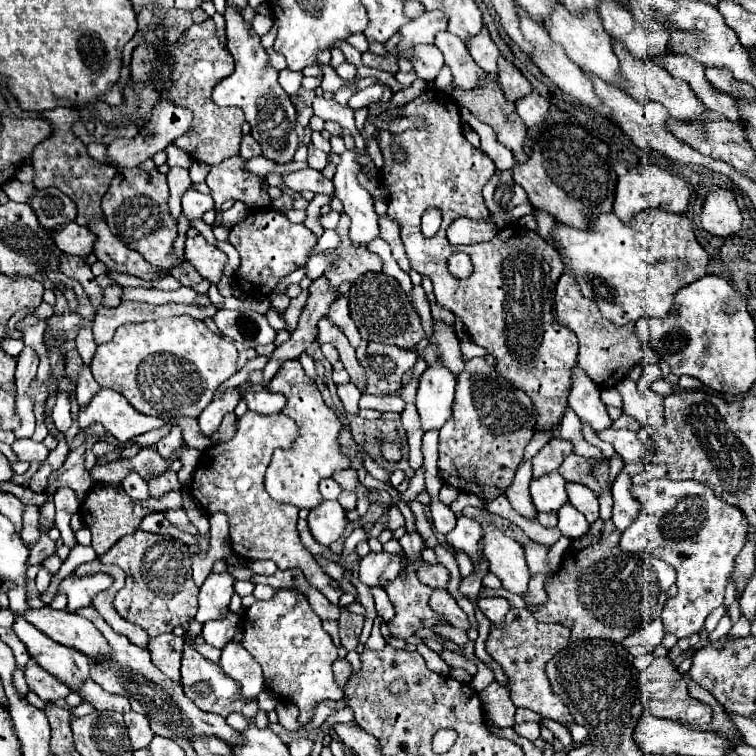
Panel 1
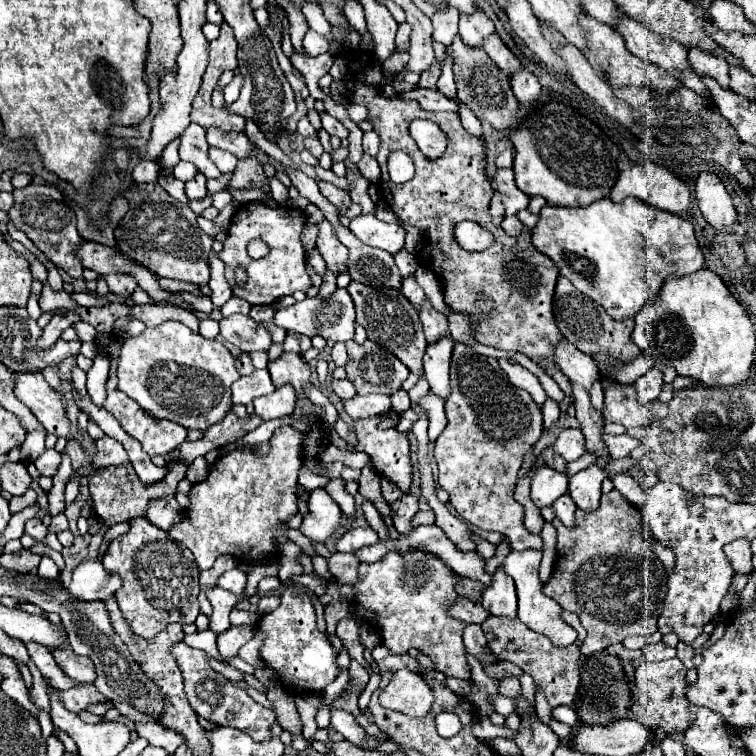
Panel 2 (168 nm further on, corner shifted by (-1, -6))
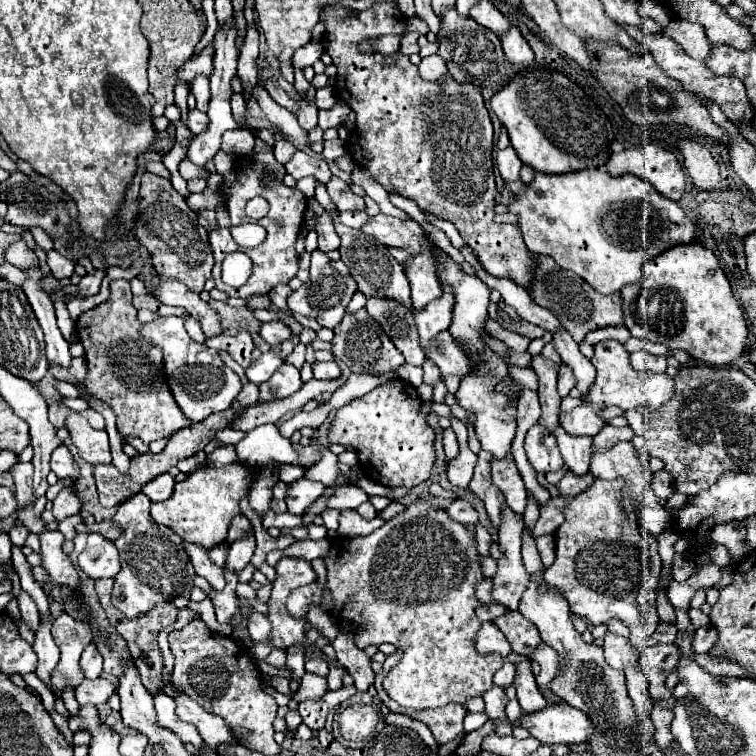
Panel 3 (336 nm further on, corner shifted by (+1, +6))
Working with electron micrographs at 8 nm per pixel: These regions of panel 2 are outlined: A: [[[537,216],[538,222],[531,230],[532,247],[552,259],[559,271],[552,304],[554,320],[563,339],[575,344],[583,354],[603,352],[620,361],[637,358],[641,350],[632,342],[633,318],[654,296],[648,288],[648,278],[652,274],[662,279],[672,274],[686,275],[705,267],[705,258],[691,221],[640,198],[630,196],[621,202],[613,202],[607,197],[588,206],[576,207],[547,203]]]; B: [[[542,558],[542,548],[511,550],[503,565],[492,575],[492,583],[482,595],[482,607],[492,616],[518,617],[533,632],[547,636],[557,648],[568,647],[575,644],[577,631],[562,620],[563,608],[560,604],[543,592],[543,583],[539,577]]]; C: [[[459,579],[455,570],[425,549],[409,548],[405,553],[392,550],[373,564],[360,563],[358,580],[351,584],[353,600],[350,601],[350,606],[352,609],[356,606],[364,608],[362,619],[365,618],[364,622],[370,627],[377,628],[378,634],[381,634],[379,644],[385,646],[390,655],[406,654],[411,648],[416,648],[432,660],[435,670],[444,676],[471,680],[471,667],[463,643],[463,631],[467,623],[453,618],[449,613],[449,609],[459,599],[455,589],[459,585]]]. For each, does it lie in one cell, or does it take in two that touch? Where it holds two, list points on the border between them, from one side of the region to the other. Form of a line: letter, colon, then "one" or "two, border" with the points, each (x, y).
A: two, border (559, 275), (564, 275), (615, 319), (632, 319)
B: two, border (503, 565), (504, 571), (512, 578), (515, 586), (517, 616)
C: one

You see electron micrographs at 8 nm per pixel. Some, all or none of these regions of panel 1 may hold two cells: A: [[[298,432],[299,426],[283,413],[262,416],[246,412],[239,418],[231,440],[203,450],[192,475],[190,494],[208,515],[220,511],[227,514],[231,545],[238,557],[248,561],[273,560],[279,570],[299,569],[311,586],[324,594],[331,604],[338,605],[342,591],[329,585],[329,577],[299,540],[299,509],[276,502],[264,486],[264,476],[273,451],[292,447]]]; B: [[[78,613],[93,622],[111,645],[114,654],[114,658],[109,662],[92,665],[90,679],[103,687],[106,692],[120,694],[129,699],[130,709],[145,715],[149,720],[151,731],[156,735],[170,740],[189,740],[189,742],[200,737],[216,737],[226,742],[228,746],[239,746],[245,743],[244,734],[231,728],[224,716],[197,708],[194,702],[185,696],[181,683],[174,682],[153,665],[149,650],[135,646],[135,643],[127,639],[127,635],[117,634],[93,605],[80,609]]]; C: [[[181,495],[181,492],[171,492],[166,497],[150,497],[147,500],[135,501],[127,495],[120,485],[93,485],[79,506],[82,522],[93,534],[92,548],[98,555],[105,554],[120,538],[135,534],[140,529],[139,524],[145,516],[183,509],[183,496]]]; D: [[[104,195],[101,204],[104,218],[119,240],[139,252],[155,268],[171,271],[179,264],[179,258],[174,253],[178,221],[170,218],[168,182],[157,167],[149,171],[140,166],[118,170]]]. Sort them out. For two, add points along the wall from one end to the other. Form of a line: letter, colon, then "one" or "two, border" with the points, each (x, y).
A: one
B: one
C: one
D: one

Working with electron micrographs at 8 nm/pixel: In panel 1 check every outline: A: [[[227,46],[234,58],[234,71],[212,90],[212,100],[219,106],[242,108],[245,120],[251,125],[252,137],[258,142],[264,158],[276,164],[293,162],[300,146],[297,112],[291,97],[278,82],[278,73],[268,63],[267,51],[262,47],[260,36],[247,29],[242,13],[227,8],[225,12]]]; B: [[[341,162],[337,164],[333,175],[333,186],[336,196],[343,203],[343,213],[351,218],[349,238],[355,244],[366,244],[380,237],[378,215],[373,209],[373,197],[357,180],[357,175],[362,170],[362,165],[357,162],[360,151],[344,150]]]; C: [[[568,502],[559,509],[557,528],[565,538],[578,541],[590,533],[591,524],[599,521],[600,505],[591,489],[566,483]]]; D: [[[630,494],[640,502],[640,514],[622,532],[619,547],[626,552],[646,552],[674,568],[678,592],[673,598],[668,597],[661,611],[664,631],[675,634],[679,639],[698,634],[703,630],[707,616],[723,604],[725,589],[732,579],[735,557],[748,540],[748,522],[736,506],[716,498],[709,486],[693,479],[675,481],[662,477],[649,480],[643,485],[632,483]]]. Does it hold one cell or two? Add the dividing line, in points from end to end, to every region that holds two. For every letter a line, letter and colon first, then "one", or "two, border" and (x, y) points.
A: one
B: one
C: two, border (568, 502), (580, 513), (590, 524)
D: one

